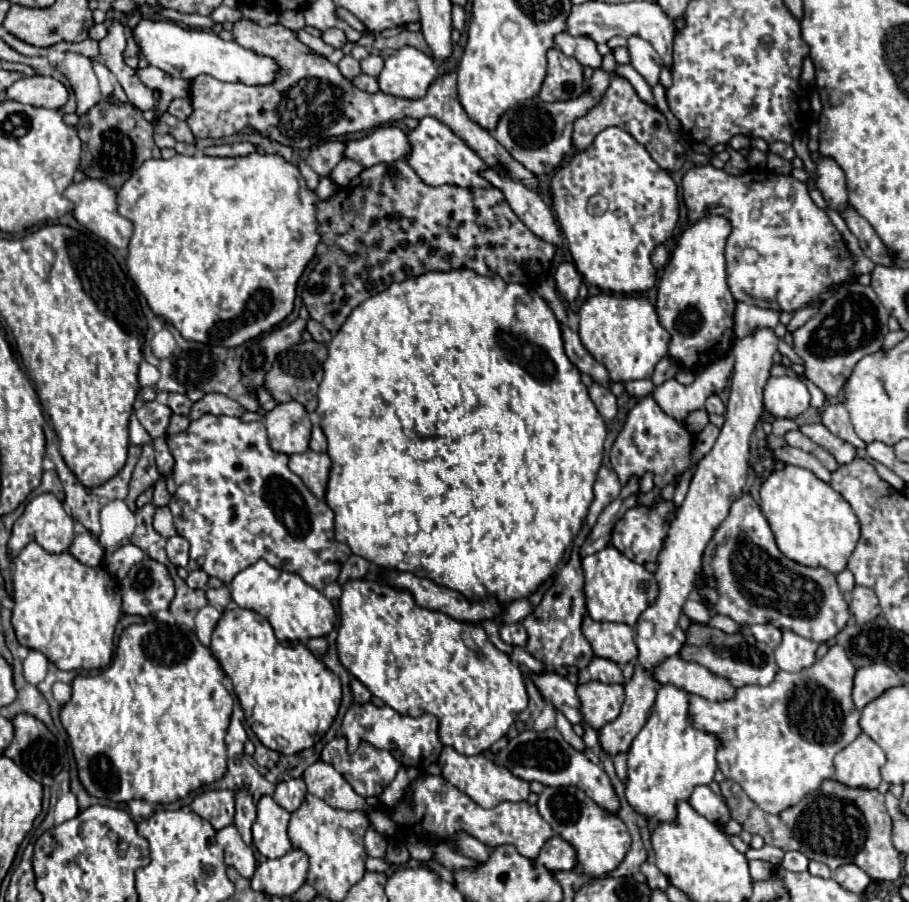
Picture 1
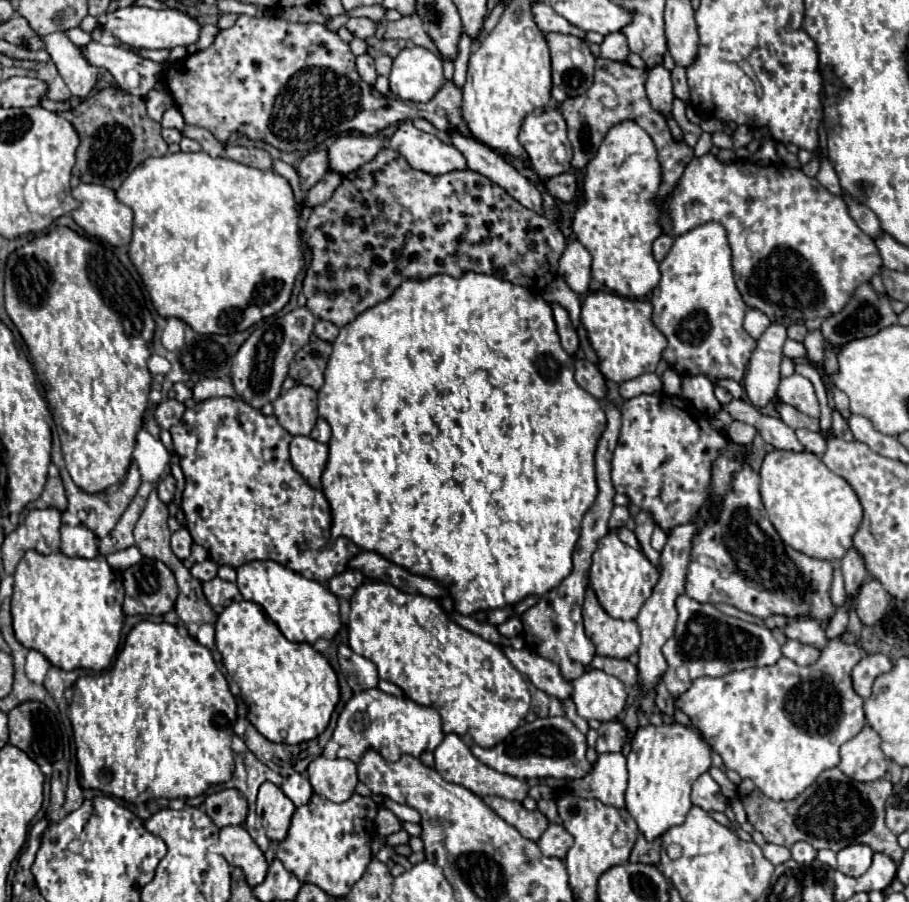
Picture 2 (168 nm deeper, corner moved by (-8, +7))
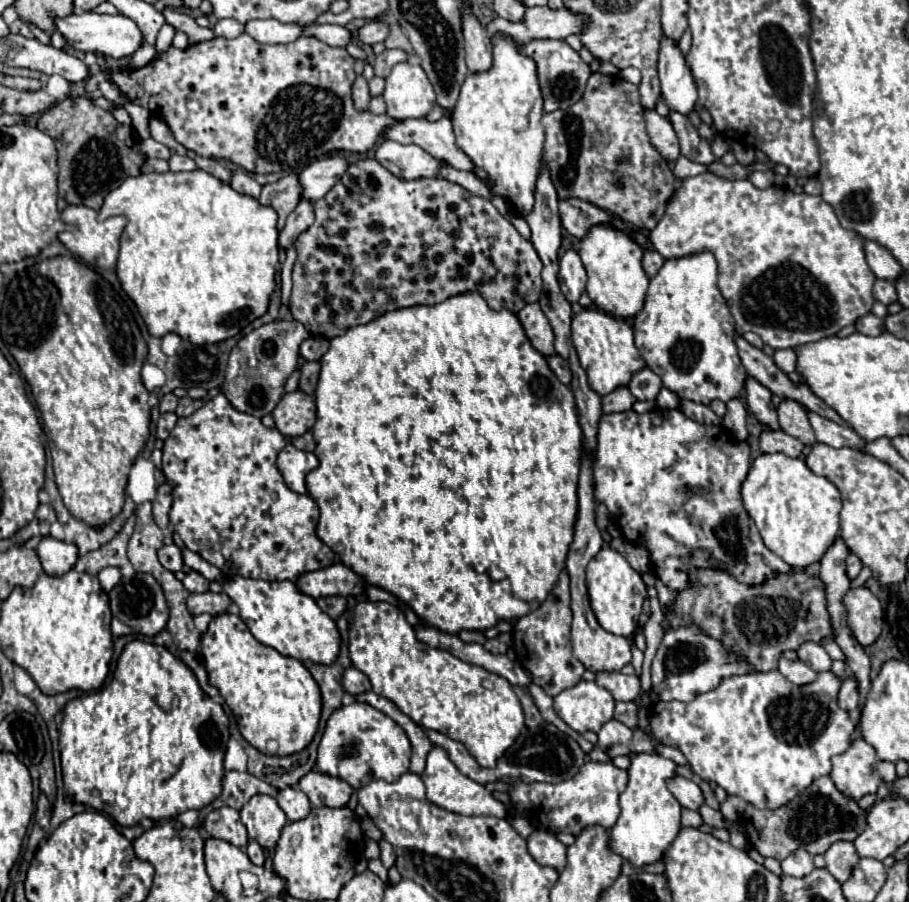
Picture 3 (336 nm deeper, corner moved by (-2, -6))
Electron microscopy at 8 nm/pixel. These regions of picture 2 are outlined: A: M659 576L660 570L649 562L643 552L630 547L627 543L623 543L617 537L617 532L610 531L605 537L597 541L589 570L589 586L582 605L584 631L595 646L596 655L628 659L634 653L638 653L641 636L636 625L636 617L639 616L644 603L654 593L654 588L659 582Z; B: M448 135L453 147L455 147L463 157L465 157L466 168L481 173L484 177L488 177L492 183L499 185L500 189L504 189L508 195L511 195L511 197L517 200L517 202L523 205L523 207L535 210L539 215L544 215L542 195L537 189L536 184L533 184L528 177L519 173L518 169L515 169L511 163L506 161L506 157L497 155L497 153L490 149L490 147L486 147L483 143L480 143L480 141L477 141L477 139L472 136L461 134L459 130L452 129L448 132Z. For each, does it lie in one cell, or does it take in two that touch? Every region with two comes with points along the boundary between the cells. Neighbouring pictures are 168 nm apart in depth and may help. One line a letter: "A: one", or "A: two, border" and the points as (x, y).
A: two, border (590, 585), (599, 604), (611, 616), (635, 620)
B: one

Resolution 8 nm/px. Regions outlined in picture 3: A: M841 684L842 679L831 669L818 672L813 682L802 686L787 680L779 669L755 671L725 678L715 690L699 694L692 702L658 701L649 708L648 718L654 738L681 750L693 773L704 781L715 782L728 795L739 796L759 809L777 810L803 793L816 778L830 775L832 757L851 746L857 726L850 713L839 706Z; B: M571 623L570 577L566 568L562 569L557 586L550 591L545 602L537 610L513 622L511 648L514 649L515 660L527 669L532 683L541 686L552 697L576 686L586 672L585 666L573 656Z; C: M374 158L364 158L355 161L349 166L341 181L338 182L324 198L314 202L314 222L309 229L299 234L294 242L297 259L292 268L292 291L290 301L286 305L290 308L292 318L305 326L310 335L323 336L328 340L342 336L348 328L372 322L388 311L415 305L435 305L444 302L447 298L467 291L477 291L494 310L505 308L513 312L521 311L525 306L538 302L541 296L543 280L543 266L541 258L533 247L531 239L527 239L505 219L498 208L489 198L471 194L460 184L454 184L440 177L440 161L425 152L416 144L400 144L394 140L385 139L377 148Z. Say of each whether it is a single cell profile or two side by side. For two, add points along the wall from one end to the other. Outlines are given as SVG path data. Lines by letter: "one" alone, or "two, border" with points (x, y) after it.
A: one
B: one
C: two, border (374, 158), (402, 180), (411, 180), (419, 177), (439, 177)

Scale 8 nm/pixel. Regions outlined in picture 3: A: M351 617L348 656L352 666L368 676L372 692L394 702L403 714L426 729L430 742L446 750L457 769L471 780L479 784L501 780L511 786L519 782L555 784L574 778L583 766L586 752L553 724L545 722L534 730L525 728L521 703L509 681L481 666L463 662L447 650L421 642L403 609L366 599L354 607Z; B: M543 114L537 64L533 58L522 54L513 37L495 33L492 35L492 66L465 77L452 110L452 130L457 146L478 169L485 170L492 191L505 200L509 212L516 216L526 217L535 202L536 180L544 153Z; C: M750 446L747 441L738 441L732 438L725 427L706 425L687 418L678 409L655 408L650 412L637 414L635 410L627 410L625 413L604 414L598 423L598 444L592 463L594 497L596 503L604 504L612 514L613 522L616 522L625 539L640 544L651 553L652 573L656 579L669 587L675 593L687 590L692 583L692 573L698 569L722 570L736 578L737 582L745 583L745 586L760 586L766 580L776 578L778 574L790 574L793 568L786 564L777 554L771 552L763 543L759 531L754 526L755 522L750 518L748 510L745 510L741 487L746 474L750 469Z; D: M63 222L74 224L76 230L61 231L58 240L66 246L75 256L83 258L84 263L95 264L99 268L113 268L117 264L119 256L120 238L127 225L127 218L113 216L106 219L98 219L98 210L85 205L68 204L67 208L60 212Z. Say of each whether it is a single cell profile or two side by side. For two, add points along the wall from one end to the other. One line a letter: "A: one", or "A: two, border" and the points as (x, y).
A: two, border (524, 727), (492, 767), (481, 766), (459, 741), (433, 729), (426, 731)
B: one
C: one
D: one

